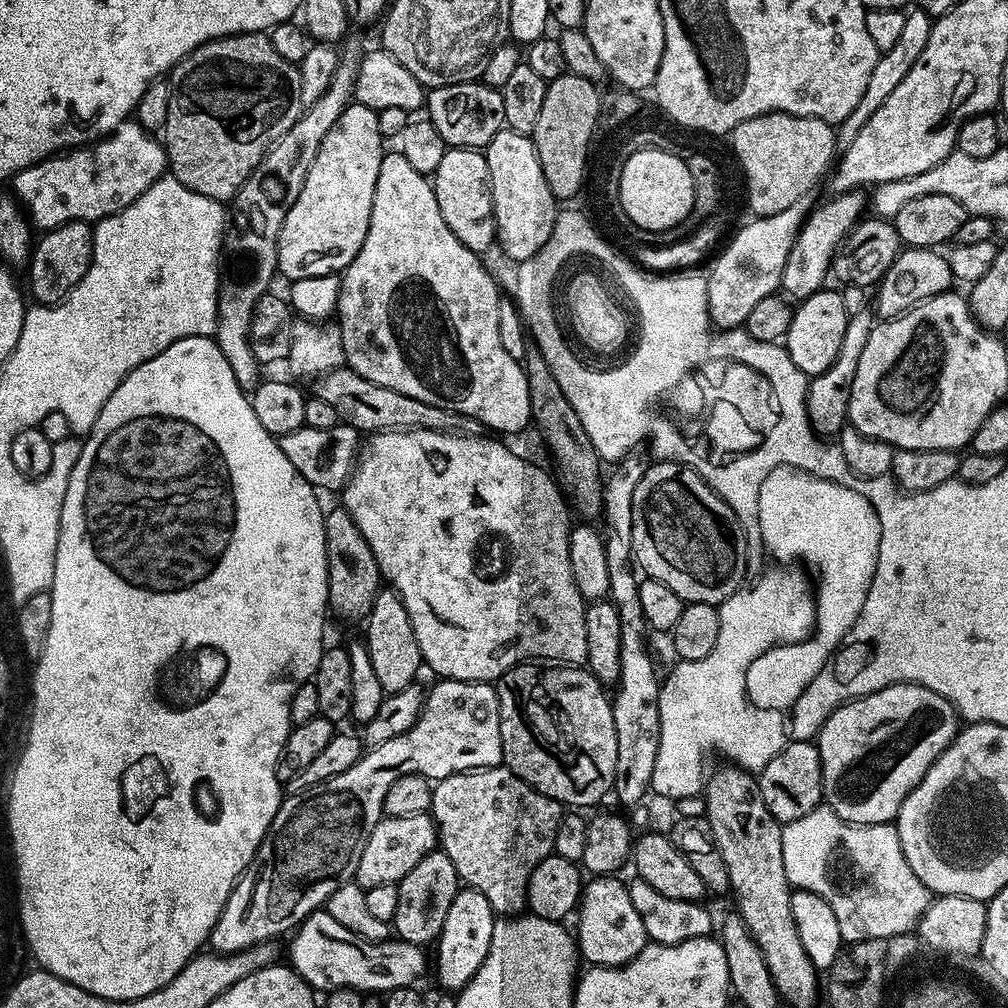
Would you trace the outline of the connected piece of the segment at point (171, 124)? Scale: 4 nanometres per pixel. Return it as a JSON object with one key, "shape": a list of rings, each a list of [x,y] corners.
{"shape":[[[239,32],[236,36],[223,36],[217,40],[207,40],[205,44],[197,46],[190,55],[183,56],[166,80],[170,90],[170,110],[166,110],[162,143],[164,153],[168,156],[168,168],[171,175],[175,176],[178,182],[182,182],[182,186],[186,186],[206,198],[214,198],[221,202],[231,201],[239,188],[246,182],[248,175],[254,170],[254,166],[258,166],[258,162],[263,158],[265,152],[275,144],[279,136],[286,134],[286,130],[290,130],[290,126],[294,126],[294,122],[300,117],[302,105],[299,98],[299,80],[299,67],[286,62],[286,58],[282,58],[282,54],[278,54],[278,50],[274,50],[270,38],[263,32]]]}

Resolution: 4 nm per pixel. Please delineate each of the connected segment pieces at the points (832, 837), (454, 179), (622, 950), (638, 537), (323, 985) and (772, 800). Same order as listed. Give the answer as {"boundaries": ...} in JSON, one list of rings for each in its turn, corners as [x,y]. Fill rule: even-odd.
{"boundaries":[[[[828,814],[821,824],[812,824],[808,828],[808,840],[800,840],[796,849],[784,857],[786,878],[793,889],[801,892],[813,892],[821,896],[834,910],[838,918],[838,930],[841,941],[857,944],[874,938],[907,936],[925,919],[928,905],[932,903],[933,893],[921,882],[918,874],[910,870],[906,854],[902,854],[902,842],[898,838],[895,823],[851,824],[834,814]]],[[[448,148],[431,181],[438,198],[438,210],[442,218],[446,218],[446,226],[450,226],[454,238],[477,254],[484,254],[491,244],[493,247],[497,243],[496,219],[487,155],[474,148]]],[[[615,875],[592,876],[580,893],[580,925],[574,928],[574,939],[585,965],[620,968],[630,963],[650,943],[646,926],[642,926],[642,918],[638,918],[638,910],[634,910],[634,902],[630,902],[628,884],[616,879],[620,878]]],[[[675,460],[649,463],[642,482],[638,482],[638,490],[634,490],[632,554],[647,579],[670,586],[678,598],[690,604],[719,606],[741,588],[748,576],[748,539],[734,510],[693,468],[677,464]]],[[[317,910],[315,912],[310,913],[307,918],[305,918],[300,924],[297,924],[294,931],[291,933],[290,939],[292,941],[288,944],[288,960],[287,963],[290,965],[292,969],[299,974],[299,976],[304,979],[308,985],[311,986],[317,993],[327,994],[329,992],[333,992],[335,988],[357,988],[361,994],[387,994],[393,992],[394,990],[398,990],[399,988],[411,988],[413,985],[417,983],[416,979],[419,978],[420,975],[424,972],[424,967],[429,967],[430,960],[424,957],[425,949],[421,947],[419,944],[411,944],[410,942],[406,942],[405,940],[401,940],[399,938],[389,938],[387,940],[367,940],[366,938],[362,938],[358,934],[354,934],[350,930],[346,930],[346,926],[342,926],[336,921],[334,918],[330,918],[330,914],[326,910]]],[[[799,740],[793,744],[788,744],[781,752],[776,752],[769,756],[766,766],[758,773],[758,783],[762,802],[766,802],[766,810],[774,814],[774,818],[780,821],[781,825],[789,826],[795,820],[800,820],[803,816],[808,816],[819,804],[822,804],[824,795],[824,783],[822,782],[822,762],[820,752],[817,750],[812,740]]]]}

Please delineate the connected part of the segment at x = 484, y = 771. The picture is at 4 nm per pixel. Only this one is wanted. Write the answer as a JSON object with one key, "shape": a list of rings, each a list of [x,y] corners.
{"shape":[[[501,766],[455,772],[452,776],[435,781],[430,815],[436,824],[439,851],[444,852],[450,862],[454,862],[457,876],[467,887],[478,890],[486,902],[490,902],[497,917],[511,918],[525,911],[528,879],[538,862],[553,855],[554,834],[565,811],[565,805],[518,778],[518,774],[514,774],[507,766]]]}

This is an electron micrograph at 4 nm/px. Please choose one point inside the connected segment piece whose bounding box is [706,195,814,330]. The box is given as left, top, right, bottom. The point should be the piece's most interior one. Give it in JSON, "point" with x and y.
{"point":[752,264]}

